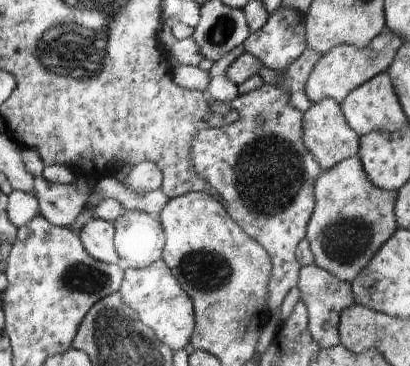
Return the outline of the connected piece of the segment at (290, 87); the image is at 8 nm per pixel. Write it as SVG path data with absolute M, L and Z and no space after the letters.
M307 47L305 52L301 53L301 56L293 64L289 65L289 69L285 71L285 81L281 81L281 85L289 93L291 105L295 109L299 109L303 114L313 105L309 101L307 93L305 93L305 85L307 85L307 79L309 79L309 75L311 75L321 57L321 53Z

